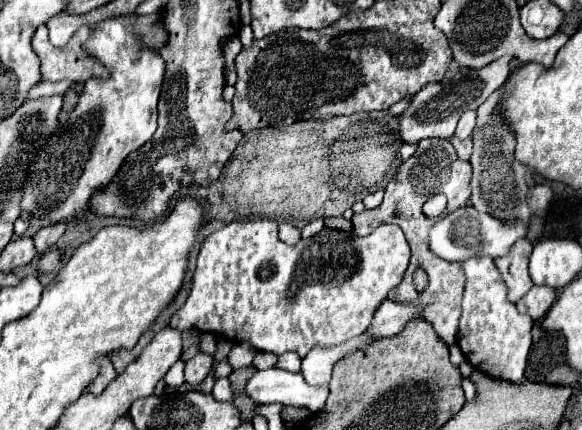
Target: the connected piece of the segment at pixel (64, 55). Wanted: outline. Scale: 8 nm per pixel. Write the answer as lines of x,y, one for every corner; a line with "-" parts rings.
41,25
33,37
33,49
41,59
41,73
45,81
61,81
71,79
75,83
85,83
91,77
109,77
109,69
95,57
91,57
83,45
91,37
93,27
81,27
73,39
63,47
57,49
51,45
47,27

